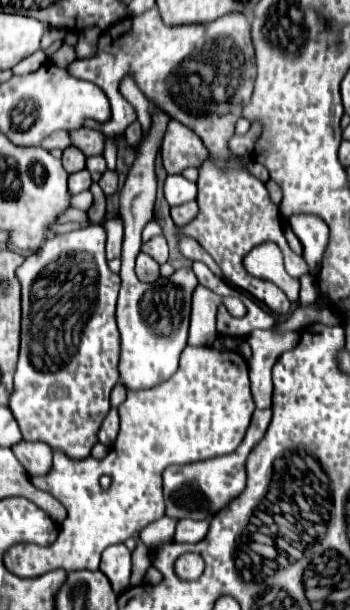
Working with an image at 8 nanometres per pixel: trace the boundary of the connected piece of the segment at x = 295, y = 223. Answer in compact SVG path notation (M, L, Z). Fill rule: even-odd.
M310 214L292 216L290 226L292 226L294 234L298 236L298 240L302 242L302 248L304 248L302 256L304 256L312 276L316 276L316 272L322 264L322 256L330 242L330 228L324 224L324 220L310 216Z

